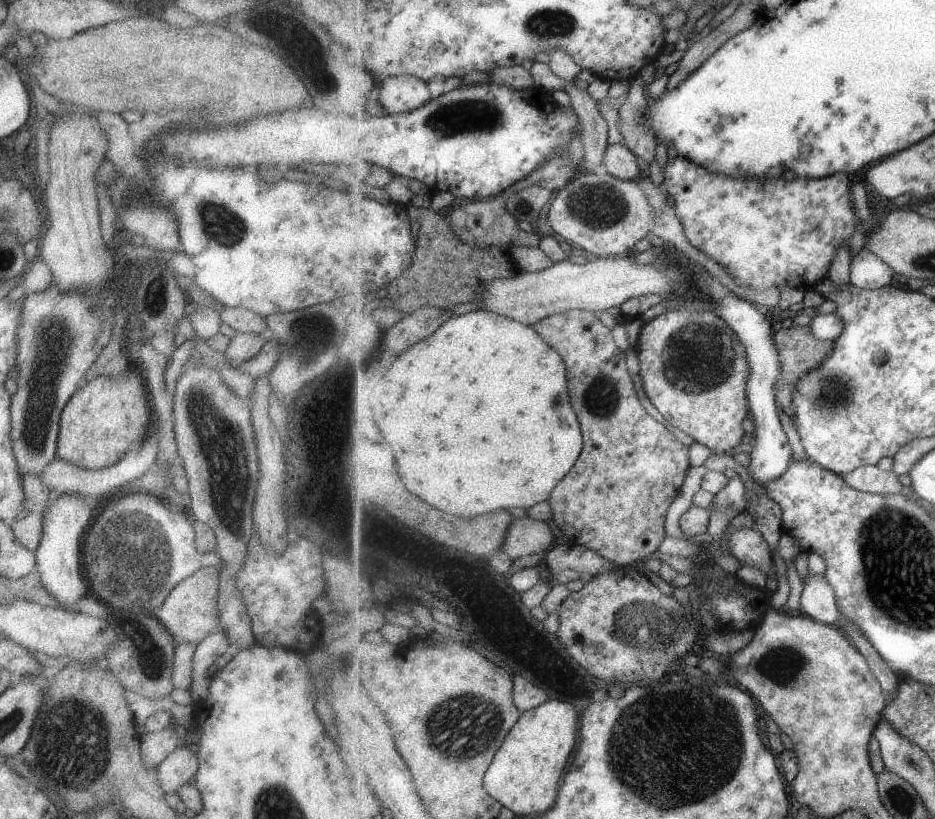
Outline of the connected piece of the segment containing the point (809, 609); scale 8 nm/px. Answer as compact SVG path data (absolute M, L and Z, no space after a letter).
M825 576L809 578L805 584L802 598L802 610L817 622L830 626L840 626L842 612L834 586Z

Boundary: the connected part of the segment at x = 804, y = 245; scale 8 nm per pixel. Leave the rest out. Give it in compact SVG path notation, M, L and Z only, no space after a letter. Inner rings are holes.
M679 156L676 160L670 161L668 164L668 170L665 174L664 188L671 193L671 196L675 200L676 212L680 216L680 220L684 222L686 226L686 234L688 239L694 246L696 246L701 252L706 253L710 258L713 258L718 262L720 269L724 268L726 272L732 274L732 278L738 280L738 284L746 284L748 288L772 288L772 286L778 287L781 290L794 290L802 288L804 290L810 290L818 284L818 280L826 280L826 276L830 274L832 270L832 264L838 256L838 250L840 250L840 244L842 242L848 243L854 234L856 234L856 228L858 228L858 218L856 218L856 210L854 210L854 200L852 200L852 180L848 174L834 174L834 176L828 176L828 178L820 178L820 180L804 180L804 178L798 178L794 182L786 182L786 180L768 180L768 178L730 178L726 176L724 180L724 174L712 174L712 172L706 172L708 168L704 166L698 166L694 164L692 160Z

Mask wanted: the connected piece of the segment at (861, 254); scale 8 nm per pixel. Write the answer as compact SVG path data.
M864 247L851 260L850 282L862 289L880 289L889 286L896 272L880 256Z

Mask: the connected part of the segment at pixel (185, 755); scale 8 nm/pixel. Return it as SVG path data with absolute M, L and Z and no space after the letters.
M178 747L156 767L158 770L158 784L162 786L164 794L176 793L179 786L193 781L198 770L198 758L188 747Z

